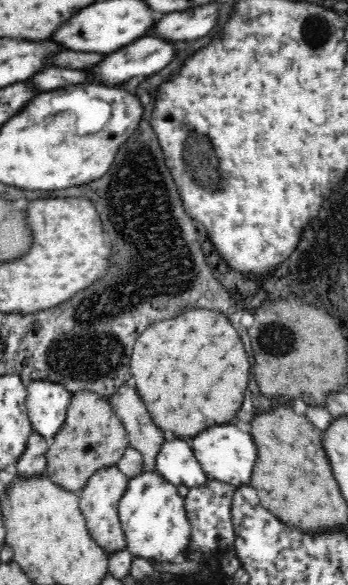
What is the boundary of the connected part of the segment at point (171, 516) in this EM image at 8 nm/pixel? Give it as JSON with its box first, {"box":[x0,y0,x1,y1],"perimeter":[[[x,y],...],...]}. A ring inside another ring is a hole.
{"box":[119,471,192,565],"perimeter":[[[142,471],[130,479],[119,501],[119,520],[125,549],[133,558],[146,559],[150,563],[174,565],[186,560],[192,526],[185,505],[186,502],[178,493],[177,486],[168,483],[157,471]]]}

